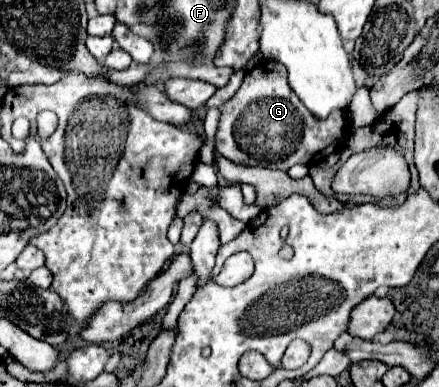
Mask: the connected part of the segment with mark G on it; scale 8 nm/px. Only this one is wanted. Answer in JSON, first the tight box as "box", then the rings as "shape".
{"box":[216,60,350,170],"shape":[[[262,60],[258,62],[242,80],[238,92],[220,106],[222,118],[216,134],[216,152],[234,160],[244,162],[248,166],[262,166],[262,168],[276,168],[276,170],[290,170],[296,164],[312,166],[322,162],[326,156],[338,152],[350,132],[348,114],[344,110],[334,110],[328,118],[320,120],[314,116],[302,102],[296,98],[292,88],[286,82],[286,70],[276,60]]]}

